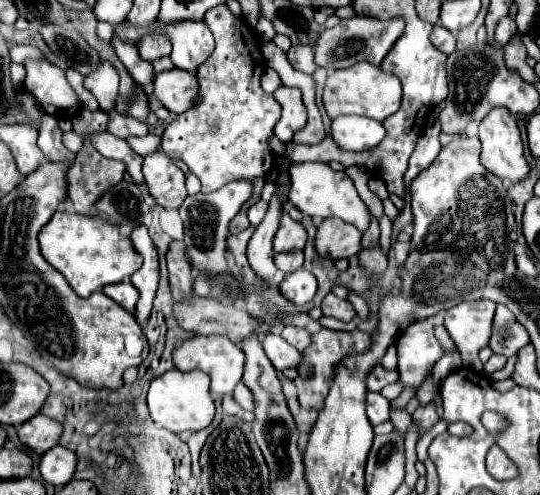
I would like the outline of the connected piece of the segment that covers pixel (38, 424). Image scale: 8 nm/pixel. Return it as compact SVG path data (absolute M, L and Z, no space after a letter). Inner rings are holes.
M36 414L18 428L18 436L22 444L26 444L28 448L32 448L36 454L42 456L44 452L48 452L58 444L62 436L62 424L48 416Z

